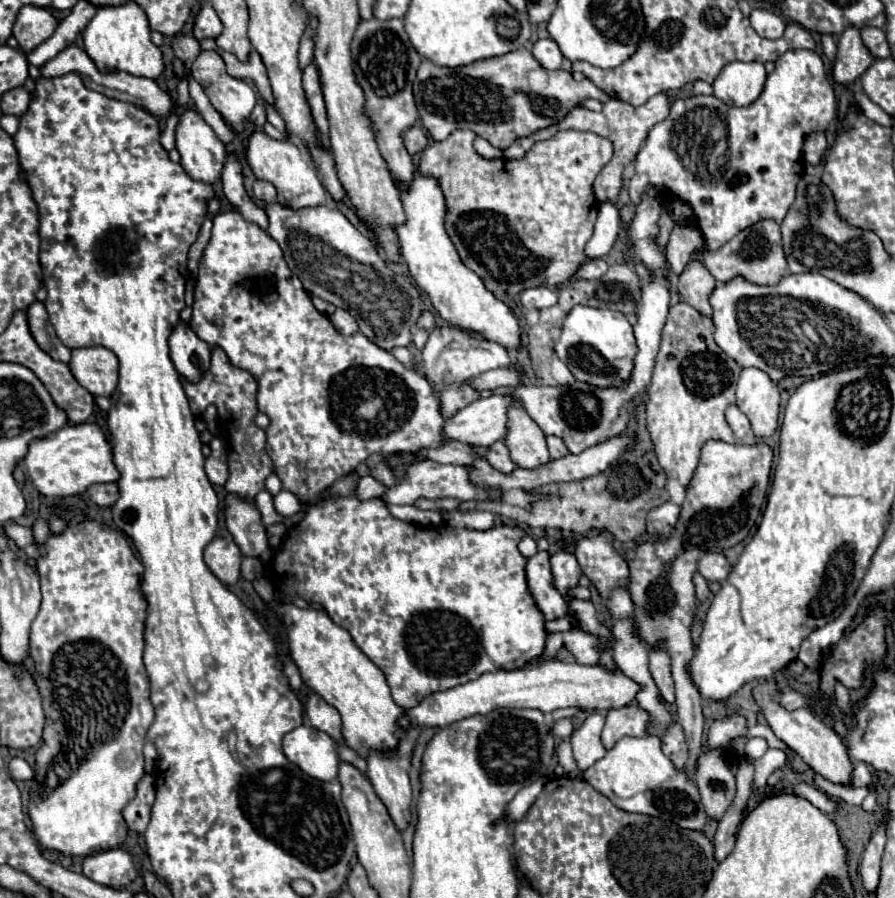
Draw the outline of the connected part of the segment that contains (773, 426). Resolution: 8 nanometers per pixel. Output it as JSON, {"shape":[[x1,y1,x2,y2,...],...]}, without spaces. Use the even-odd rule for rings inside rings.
{"shape":[[743,369,737,383,737,407,751,421,757,437,771,437,779,427,779,389,761,369]]}

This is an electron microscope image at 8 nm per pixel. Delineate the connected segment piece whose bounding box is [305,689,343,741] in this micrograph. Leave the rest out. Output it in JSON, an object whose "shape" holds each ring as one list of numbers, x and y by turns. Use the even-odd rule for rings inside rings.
{"shape":[[307,691,307,701,305,701,305,715,309,723,325,733,329,733,335,741,343,741,341,737,341,717,335,707,331,707,323,697,319,697,315,691]]}

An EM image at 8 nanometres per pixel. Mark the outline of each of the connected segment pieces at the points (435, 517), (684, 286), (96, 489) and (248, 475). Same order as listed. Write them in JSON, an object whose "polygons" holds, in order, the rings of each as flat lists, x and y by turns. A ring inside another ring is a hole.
{"polygons":[[[387,505,389,513,401,521,415,523,415,525,439,525,441,523,441,513,437,511,423,511,415,505]],[[691,261,685,267,685,271,679,275,679,285,677,285,681,299,705,317,713,315,709,295,713,293,715,287,717,287,717,281,707,271,703,261]],[[99,483,99,485,93,485,93,487,89,487,87,493,101,507,113,507,115,501,119,499,117,483]],[[215,347,213,355,211,355,211,367,203,375,203,379,199,383,189,383,189,381,181,379,181,383,183,383,183,389,191,403,193,415,199,417,211,403,217,405,219,419,221,419,221,431,229,445,229,473,231,475,225,483,225,489,229,493,237,493,241,497,253,499,255,493,259,489,263,489,267,475,271,475,271,471,273,471,273,463,271,463,269,455,265,453,265,431,259,429,253,421,255,413,257,413,257,401,255,401,257,381,255,381,255,377,249,371,231,365,225,351]]]}

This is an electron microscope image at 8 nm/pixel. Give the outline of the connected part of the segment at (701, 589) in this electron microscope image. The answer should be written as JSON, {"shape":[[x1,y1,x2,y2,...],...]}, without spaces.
{"shape":[[697,572,693,576,693,582,696,590,696,598,698,601,703,602,711,595,707,581]]}

